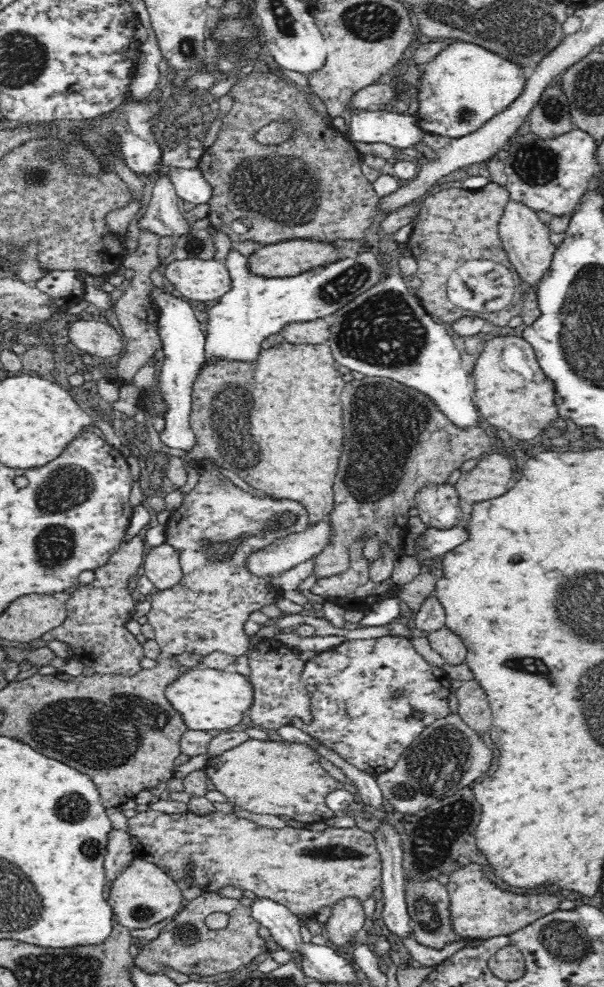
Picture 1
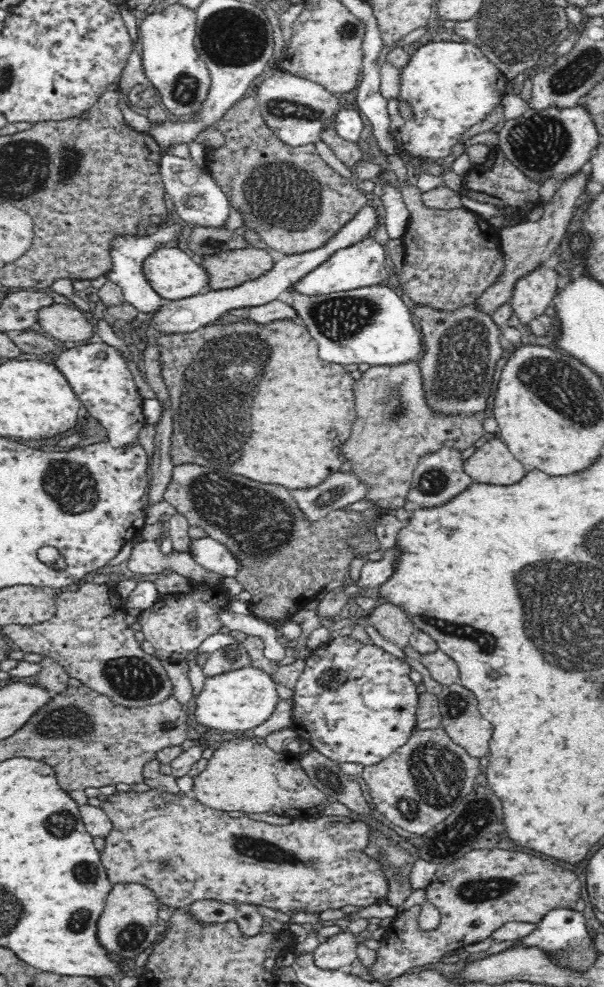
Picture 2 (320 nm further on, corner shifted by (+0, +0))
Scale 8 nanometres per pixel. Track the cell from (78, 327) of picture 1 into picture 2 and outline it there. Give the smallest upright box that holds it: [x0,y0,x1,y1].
[37,304,97,345]

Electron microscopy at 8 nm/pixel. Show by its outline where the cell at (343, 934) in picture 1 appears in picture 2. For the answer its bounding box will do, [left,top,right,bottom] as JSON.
[314,929,358,969]

